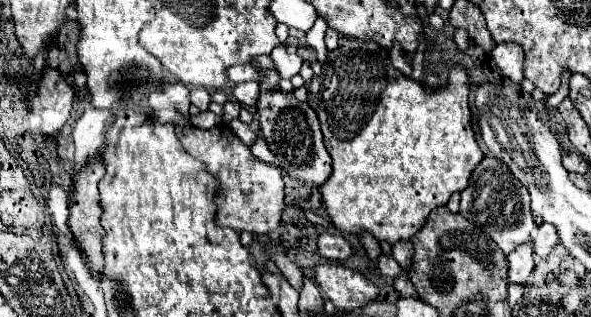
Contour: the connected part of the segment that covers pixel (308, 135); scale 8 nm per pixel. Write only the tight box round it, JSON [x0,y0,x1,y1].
[251,56,331,186]

